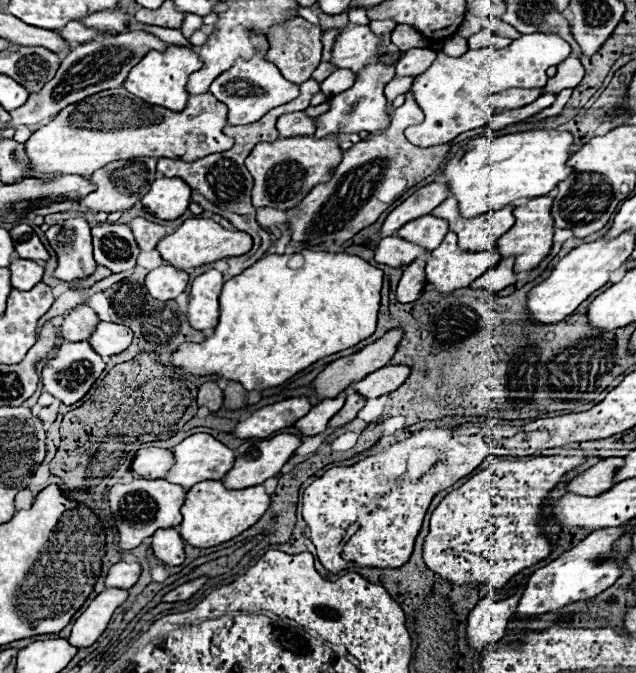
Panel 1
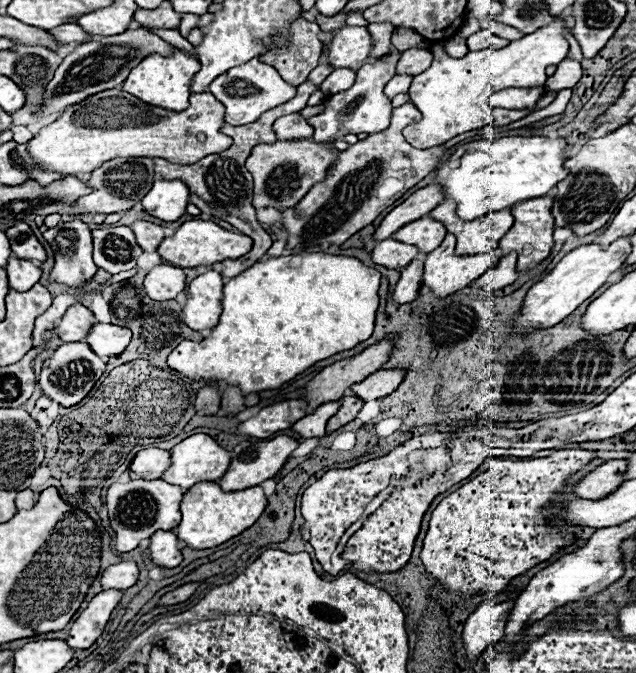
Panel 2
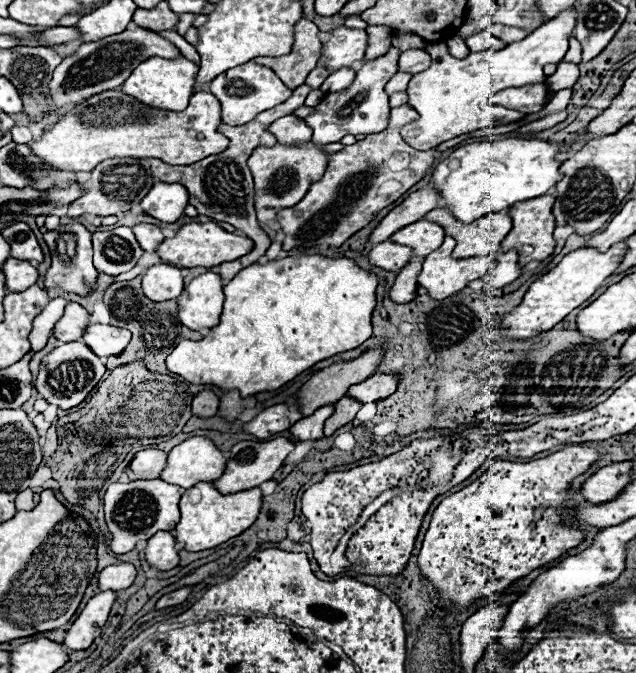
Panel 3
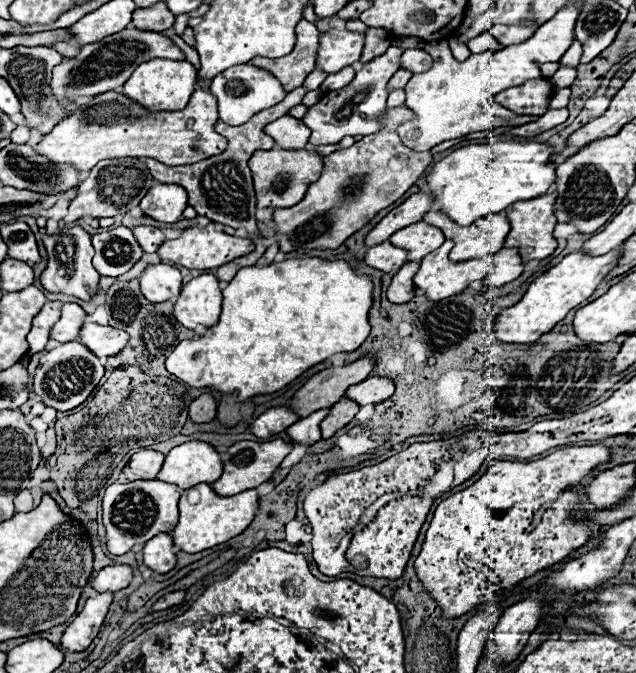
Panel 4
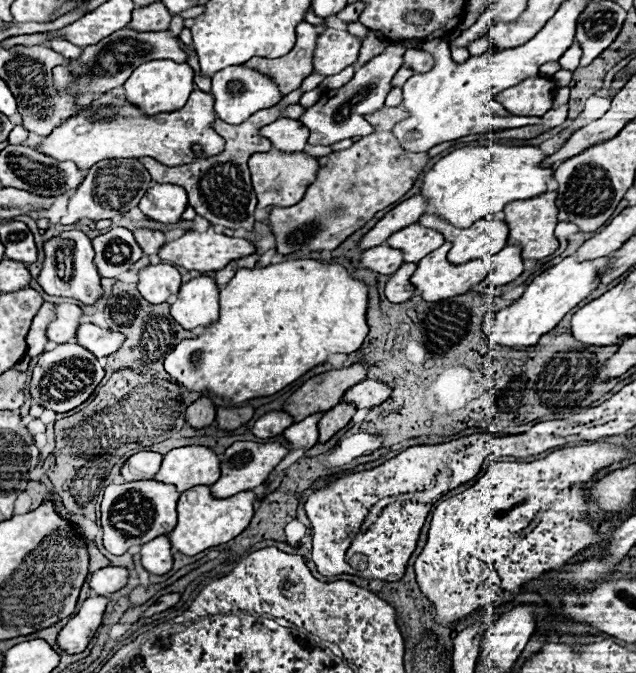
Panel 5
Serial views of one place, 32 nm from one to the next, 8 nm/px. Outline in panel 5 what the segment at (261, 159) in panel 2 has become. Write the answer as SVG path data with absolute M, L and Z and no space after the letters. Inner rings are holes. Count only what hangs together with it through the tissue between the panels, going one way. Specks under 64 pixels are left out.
M272 148L270 152L256 152L248 160L248 168L252 174L252 184L254 192L258 196L258 206L292 206L302 200L308 184L312 184L318 176L320 164L318 158L308 156L304 152L280 152Z

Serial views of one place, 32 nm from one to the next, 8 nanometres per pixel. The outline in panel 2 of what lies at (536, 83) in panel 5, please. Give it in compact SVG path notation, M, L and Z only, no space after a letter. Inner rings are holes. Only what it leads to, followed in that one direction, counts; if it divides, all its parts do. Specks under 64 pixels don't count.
M512 88L490 96L490 102L500 108L510 110L524 110L532 108L544 96L544 88Z

